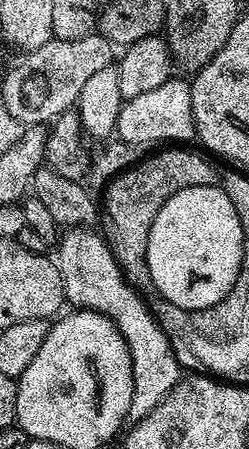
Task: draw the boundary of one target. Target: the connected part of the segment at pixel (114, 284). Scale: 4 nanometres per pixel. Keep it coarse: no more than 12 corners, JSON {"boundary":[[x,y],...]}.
{"boundary":[[92,227],[58,256],[64,299],[106,315],[130,351],[129,418],[150,415],[182,366],[149,302]]}

